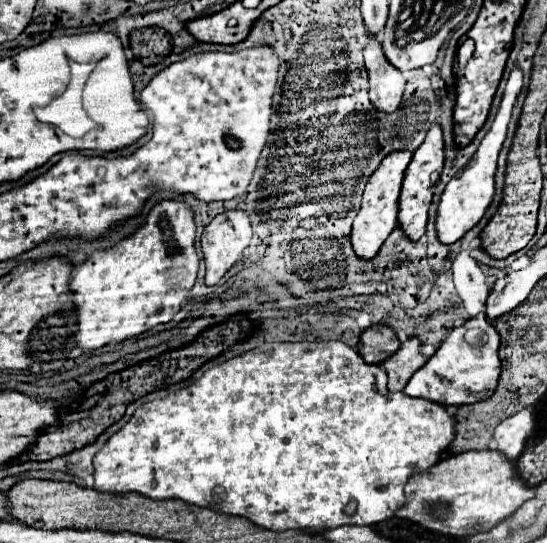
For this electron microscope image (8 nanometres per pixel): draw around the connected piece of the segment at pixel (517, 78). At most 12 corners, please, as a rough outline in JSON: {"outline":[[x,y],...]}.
{"outline":[[521,68],[505,86],[497,122],[437,208],[437,236],[453,244],[485,214],[511,110],[523,88]]}

